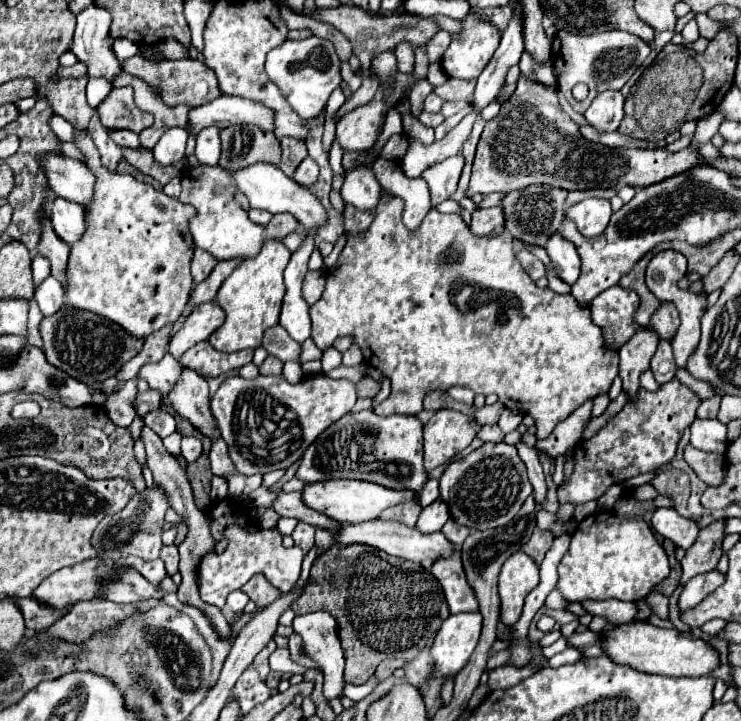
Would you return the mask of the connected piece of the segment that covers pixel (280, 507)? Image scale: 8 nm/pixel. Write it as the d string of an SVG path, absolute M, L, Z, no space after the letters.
M281 492L277 496L277 500L273 500L273 506L271 506L279 516L289 516L289 518L297 518L301 522L307 522L315 528L325 528L325 530L337 530L337 522L333 522L331 518L325 518L325 514L317 514L313 510L309 510L301 498L299 498L299 492Z

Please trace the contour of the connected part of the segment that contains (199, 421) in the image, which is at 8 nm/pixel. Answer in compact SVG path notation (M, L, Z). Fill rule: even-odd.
M185 368L185 374L181 374L181 382L177 382L177 390L169 394L169 400L177 414L187 418L203 436L207 436L209 440L221 438L221 432L209 408L207 380L197 372Z

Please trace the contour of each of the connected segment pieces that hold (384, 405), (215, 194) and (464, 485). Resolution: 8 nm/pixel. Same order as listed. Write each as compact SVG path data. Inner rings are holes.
M393 196L389 202L379 202L377 216L371 222L371 226L365 232L349 234L345 248L339 254L339 260L333 270L327 274L327 286L321 302L311 306L311 340L319 350L329 348L335 338L339 336L351 336L353 342L361 348L363 358L369 366L381 370L391 380L391 396L381 402L375 408L377 416L389 416L389 414L419 414L423 410L423 396L429 390L449 390L451 386L465 386L471 388L475 394L497 394L499 402L509 408L519 408L523 414L529 414L537 420L537 438L547 438L553 428L563 422L569 414L573 414L587 398L595 398L599 394L607 394L611 388L613 378L619 374L619 354L605 354L605 346L601 346L601 332L597 326L593 326L593 320L589 318L589 308L577 306L575 298L571 294L557 294L551 288L539 288L529 274L523 270L519 260L513 254L513 242L511 238L499 234L499 236L475 236L469 232L467 224L457 214L441 214L435 208L425 216L421 226L417 230L407 230L403 220L403 200Z
M197 166L183 174L181 178L181 202L195 208L195 216L189 220L189 230L195 246L207 250L217 260L229 260L237 256L255 256L263 244L263 226L257 226L249 220L247 212L235 200L235 184L229 172L219 166Z
M487 442L473 450L469 456L451 462L439 482L441 498L449 506L451 516L473 530L505 526L533 494L533 486L527 480L527 468L519 458L517 448L505 442Z

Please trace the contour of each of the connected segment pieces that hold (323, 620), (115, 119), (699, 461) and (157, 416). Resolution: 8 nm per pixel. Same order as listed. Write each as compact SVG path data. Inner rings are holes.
M311 612L295 616L291 626L303 638L303 654L323 666L325 698L341 698L345 680L343 650L337 636L337 620L327 612Z
M131 86L113 88L109 96L97 106L101 124L107 130L133 130L141 132L153 124L153 114L143 112L135 106L134 90Z
M691 444L685 446L685 462L695 470L697 478L715 486L725 476L725 458L719 452L701 452Z
M153 410L153 412L147 412L145 416L143 416L143 422L145 422L145 426L149 426L159 438L165 438L165 436L169 436L169 434L173 434L175 432L175 418L169 414L169 412L165 412L165 410Z

